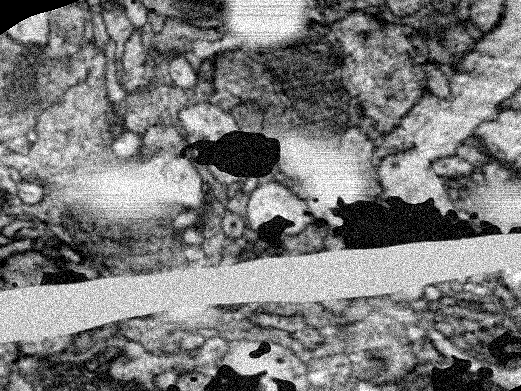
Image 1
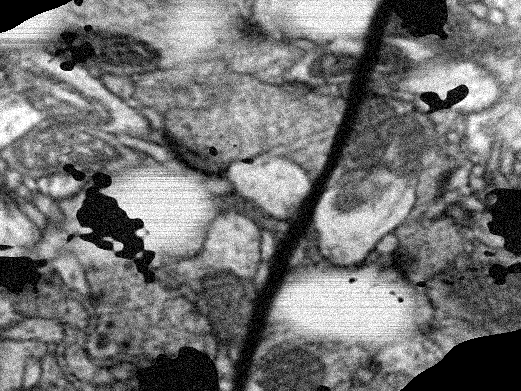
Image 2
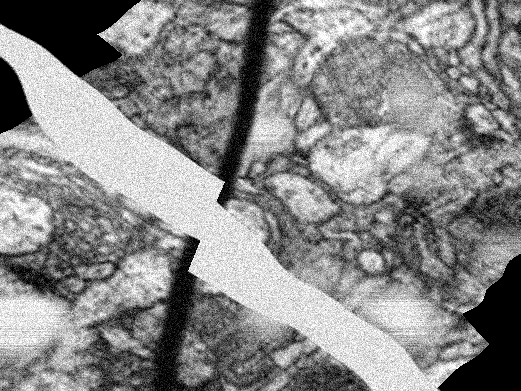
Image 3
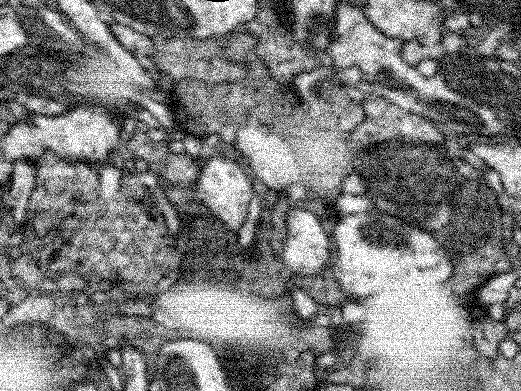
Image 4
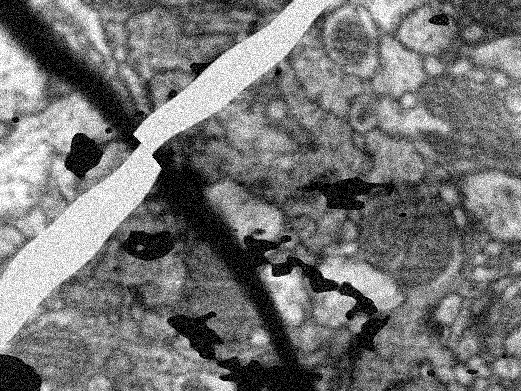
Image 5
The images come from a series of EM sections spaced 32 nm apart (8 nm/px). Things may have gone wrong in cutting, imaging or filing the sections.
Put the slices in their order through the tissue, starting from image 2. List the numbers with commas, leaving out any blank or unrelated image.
2, 4, 3, 5, 1

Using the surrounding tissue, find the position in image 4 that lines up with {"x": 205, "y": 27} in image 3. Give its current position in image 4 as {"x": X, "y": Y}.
{"x": 262, "y": 40}

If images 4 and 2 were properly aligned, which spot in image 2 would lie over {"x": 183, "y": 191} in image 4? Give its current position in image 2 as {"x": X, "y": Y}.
{"x": 190, "y": 262}

